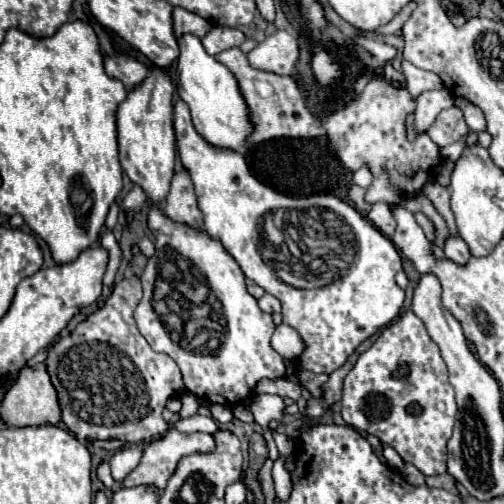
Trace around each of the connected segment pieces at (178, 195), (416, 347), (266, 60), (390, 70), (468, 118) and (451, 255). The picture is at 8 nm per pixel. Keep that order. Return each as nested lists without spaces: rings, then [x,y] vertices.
[[[186,169],[174,173],[170,195],[164,203],[164,213],[180,223],[192,225],[196,229],[202,229],[200,225],[200,209],[196,209],[196,193],[190,179],[190,173]]]
[[[402,313],[394,323],[390,323],[376,343],[364,351],[354,369],[344,379],[342,391],[342,419],[368,435],[378,437],[382,443],[392,445],[398,455],[416,465],[424,475],[440,475],[446,473],[446,443],[452,435],[454,417],[456,417],[456,399],[454,389],[448,381],[448,369],[440,355],[438,345],[430,339],[424,323],[412,313]]]
[[[280,29],[260,41],[258,47],[248,53],[248,61],[254,69],[278,75],[292,75],[298,61],[298,39]]]
[[[386,63],[386,65],[384,65],[384,77],[386,77],[386,81],[392,83],[394,87],[400,87],[400,85],[406,83],[404,75],[402,75],[400,71],[396,71],[396,69],[392,67],[392,63]]]
[[[456,97],[454,105],[458,109],[462,109],[464,113],[464,121],[470,127],[470,131],[486,131],[486,121],[484,121],[484,113],[480,111],[478,105],[470,103],[466,97]]]
[[[448,235],[446,241],[444,241],[444,255],[448,259],[460,263],[460,261],[468,261],[470,251],[468,251],[466,241],[460,235]]]

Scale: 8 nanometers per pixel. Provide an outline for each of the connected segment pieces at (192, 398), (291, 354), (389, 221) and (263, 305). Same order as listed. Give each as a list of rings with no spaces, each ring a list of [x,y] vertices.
[[[182,391],[180,393],[180,401],[182,401],[182,409],[180,409],[180,417],[190,417],[190,415],[196,415],[198,411],[198,405],[196,405],[196,395],[188,393],[188,391]]]
[[[278,325],[270,345],[274,347],[274,351],[278,351],[284,359],[298,359],[304,351],[304,341],[300,339],[298,331],[290,325]]]
[[[376,203],[376,205],[372,205],[372,209],[370,209],[370,213],[368,213],[368,219],[370,219],[386,237],[390,237],[390,235],[394,233],[394,229],[396,229],[396,221],[394,221],[388,205],[390,205],[390,203]]]
[[[264,293],[264,295],[258,299],[258,305],[260,305],[260,309],[266,311],[266,313],[278,313],[278,311],[280,311],[280,301],[278,301],[274,295],[270,295],[270,293]]]

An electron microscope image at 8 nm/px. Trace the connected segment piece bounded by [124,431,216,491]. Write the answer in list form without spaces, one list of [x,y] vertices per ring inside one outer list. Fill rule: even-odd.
[[[168,431],[164,435],[164,439],[152,441],[148,445],[148,449],[144,451],[138,467],[126,475],[124,479],[124,487],[136,487],[136,485],[152,485],[158,487],[160,491],[164,491],[168,479],[174,475],[178,463],[182,457],[186,455],[194,455],[194,453],[210,453],[216,449],[216,441],[210,433],[180,433],[180,431]]]

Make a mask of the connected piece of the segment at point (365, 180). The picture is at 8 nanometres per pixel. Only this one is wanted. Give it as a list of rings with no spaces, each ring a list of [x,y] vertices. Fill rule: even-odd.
[[[362,165],[358,171],[352,173],[352,181],[354,181],[354,185],[360,185],[360,187],[366,189],[366,187],[372,183],[372,173],[370,173],[370,169],[368,169],[366,165]]]

